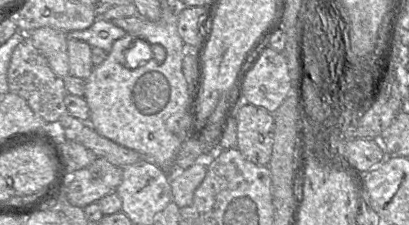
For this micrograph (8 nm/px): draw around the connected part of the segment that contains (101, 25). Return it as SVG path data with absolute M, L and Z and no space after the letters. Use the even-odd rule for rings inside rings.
M96 18L94 23L87 29L71 31L68 38L74 38L86 42L91 47L98 47L107 54L111 51L114 41L126 35L126 31L115 26L104 18Z

